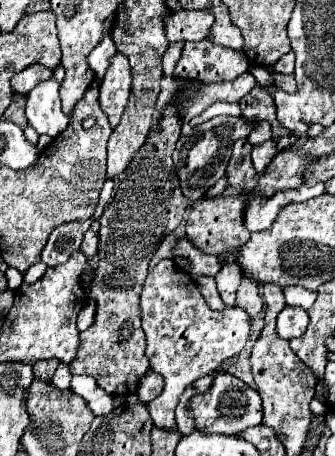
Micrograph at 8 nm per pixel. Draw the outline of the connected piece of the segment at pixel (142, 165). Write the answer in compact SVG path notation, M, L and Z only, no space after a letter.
M168 108L164 118L152 126L144 146L132 156L120 178L118 192L100 216L98 268L88 288L88 298L96 300L94 324L80 332L78 356L68 364L72 374L94 376L98 386L112 396L134 394L138 380L150 364L144 354L146 338L140 328L140 292L148 274L148 264L160 242L182 222L190 200L182 194L172 162L174 144L180 138L182 120L178 108Z

